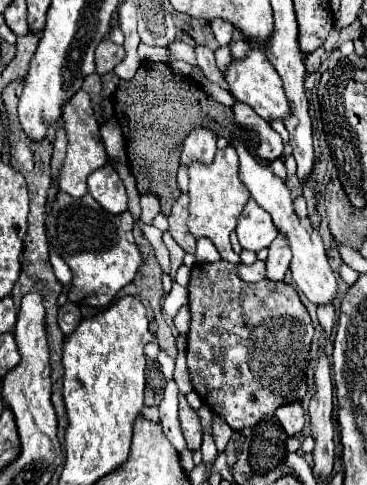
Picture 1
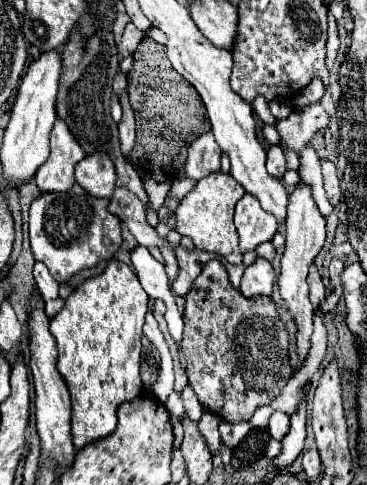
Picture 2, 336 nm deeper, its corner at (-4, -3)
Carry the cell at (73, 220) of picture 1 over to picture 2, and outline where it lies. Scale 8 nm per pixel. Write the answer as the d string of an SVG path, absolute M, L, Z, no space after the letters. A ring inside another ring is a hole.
M80 185L64 193L42 193L30 205L30 245L34 259L48 267L56 283L66 283L82 269L116 255L122 245L120 219L108 211L106 199L92 197Z

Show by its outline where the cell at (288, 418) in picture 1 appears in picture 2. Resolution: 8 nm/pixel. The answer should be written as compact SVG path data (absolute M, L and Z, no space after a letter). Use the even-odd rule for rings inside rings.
M274 411L268 423L268 431L274 439L284 439L286 433L290 429L290 415L282 413L282 411Z

